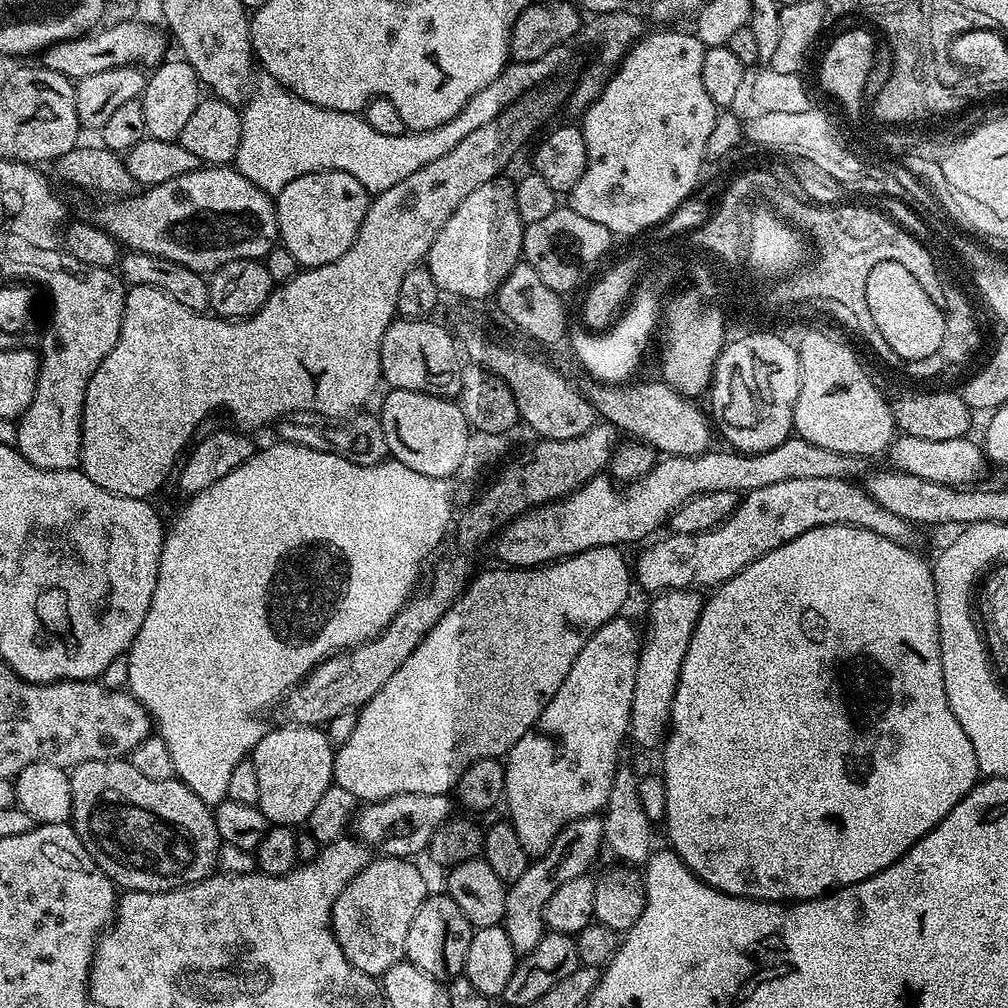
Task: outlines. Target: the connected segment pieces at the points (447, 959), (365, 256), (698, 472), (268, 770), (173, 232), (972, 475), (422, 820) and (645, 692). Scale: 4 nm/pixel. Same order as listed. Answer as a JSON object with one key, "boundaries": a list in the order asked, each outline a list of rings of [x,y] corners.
{"boundaries":[[[[447,894],[429,895],[423,906],[414,914],[414,922],[410,922],[410,935],[406,937],[407,960],[418,970],[426,970],[436,980],[447,982],[461,975],[466,962],[466,950],[470,950],[470,938],[474,929],[472,924],[458,910],[458,902],[454,902]]],[[[541,86],[527,92],[519,100],[515,100],[506,110],[502,110],[494,118],[490,118],[490,122],[486,122],[486,126],[482,126],[479,130],[473,130],[468,137],[462,138],[462,142],[458,142],[458,146],[454,146],[454,150],[450,150],[450,154],[442,154],[442,158],[437,158],[435,162],[422,166],[422,170],[414,170],[414,174],[410,174],[410,178],[402,178],[402,182],[398,182],[398,186],[390,186],[390,190],[375,193],[371,197],[366,214],[362,218],[362,226],[354,238],[352,248],[346,250],[346,254],[342,254],[342,258],[338,258],[334,262],[323,264],[317,268],[305,268],[297,271],[294,278],[290,278],[285,284],[273,287],[272,293],[268,295],[268,301],[253,316],[221,318],[215,314],[195,312],[182,306],[182,302],[174,302],[174,298],[170,298],[170,294],[166,294],[154,286],[131,285],[124,292],[124,313],[120,323],[118,342],[114,342],[114,350],[110,350],[110,354],[106,354],[106,358],[102,358],[98,370],[94,370],[94,374],[86,386],[84,413],[80,419],[79,467],[90,478],[90,482],[98,482],[98,486],[102,486],[102,490],[110,490],[115,496],[138,498],[139,500],[155,497],[155,492],[167,482],[171,472],[173,475],[182,453],[189,447],[190,441],[193,439],[192,431],[211,412],[216,412],[219,408],[225,408],[232,415],[232,420],[236,423],[233,425],[240,430],[264,428],[267,424],[272,423],[275,425],[277,422],[291,417],[288,416],[291,412],[317,412],[320,416],[329,416],[332,422],[340,422],[359,413],[363,409],[360,407],[371,398],[376,383],[379,385],[382,380],[380,374],[382,334],[386,334],[392,321],[397,319],[396,307],[398,306],[398,294],[402,290],[402,278],[406,278],[408,271],[417,267],[427,257],[434,238],[438,238],[438,230],[442,230],[442,226],[446,226],[450,214],[454,214],[454,210],[458,210],[462,206],[462,202],[466,202],[466,198],[470,198],[470,194],[474,194],[474,190],[478,190],[478,186],[486,186],[486,182],[503,177],[505,175],[504,167],[523,150],[524,143],[559,108],[562,108],[562,96],[560,100],[559,90],[548,87],[552,86]]],[[[795,434],[769,452],[749,454],[735,450],[716,451],[709,450],[701,456],[664,456],[657,459],[651,472],[625,483],[623,487],[618,486],[611,475],[601,474],[553,504],[543,504],[523,512],[518,519],[512,520],[496,533],[494,545],[496,556],[500,559],[497,561],[510,568],[534,568],[563,560],[565,556],[576,556],[591,548],[625,546],[635,540],[647,541],[647,536],[663,520],[665,523],[686,501],[714,490],[743,494],[762,486],[774,486],[774,482],[783,480],[846,480],[860,478],[856,477],[860,475],[863,477],[869,471],[869,461],[865,457],[826,450]]],[[[313,725],[283,726],[265,731],[250,759],[259,782],[259,807],[271,825],[293,827],[305,823],[322,794],[334,782],[335,747],[327,733]]],[[[201,166],[194,169],[190,174],[182,174],[179,178],[170,178],[170,182],[162,182],[161,184],[145,187],[143,190],[137,191],[127,198],[116,198],[111,202],[104,202],[104,205],[97,210],[94,220],[95,223],[99,224],[101,228],[105,228],[116,239],[117,244],[125,249],[161,256],[170,262],[178,262],[182,266],[190,266],[190,270],[201,274],[211,274],[217,268],[221,268],[224,264],[229,264],[235,260],[263,261],[268,253],[277,247],[280,235],[273,197],[269,193],[258,190],[258,186],[254,186],[254,182],[250,182],[250,178],[246,178],[232,166]]],[[[900,434],[893,439],[886,453],[886,459],[892,463],[889,465],[895,471],[914,474],[914,478],[922,478],[926,482],[938,482],[951,488],[976,486],[983,481],[980,479],[983,478],[984,471],[990,468],[990,461],[985,456],[983,447],[970,439],[965,435],[946,441],[935,441]]],[[[403,792],[385,800],[365,803],[357,811],[350,828],[355,839],[367,844],[369,849],[376,851],[377,848],[380,856],[416,858],[419,852],[423,853],[427,849],[436,831],[453,815],[452,808],[453,801],[447,795]]],[[[677,588],[671,592],[662,592],[655,597],[656,600],[652,604],[652,609],[648,612],[648,632],[646,628],[646,639],[643,641],[642,647],[639,651],[640,661],[638,662],[638,678],[634,682],[634,702],[632,703],[632,722],[630,725],[631,739],[636,739],[641,744],[640,748],[644,750],[650,750],[648,748],[659,749],[662,741],[665,739],[666,733],[670,728],[670,721],[672,718],[672,703],[674,702],[674,690],[678,686],[678,674],[682,670],[682,660],[686,658],[686,648],[690,646],[690,638],[694,634],[694,626],[698,622],[700,612],[704,609],[705,597],[701,595],[699,591],[689,590],[687,588]]]]}

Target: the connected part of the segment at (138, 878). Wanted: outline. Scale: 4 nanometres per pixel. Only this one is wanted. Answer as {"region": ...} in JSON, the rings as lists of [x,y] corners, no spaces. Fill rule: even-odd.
{"region":[[[127,759],[91,760],[75,765],[71,769],[70,790],[72,791],[72,814],[70,817],[72,827],[76,829],[82,846],[86,846],[90,858],[94,858],[94,862],[98,862],[100,869],[112,879],[113,884],[121,889],[130,892],[169,892],[172,888],[185,888],[187,884],[196,884],[199,880],[204,880],[213,875],[215,868],[212,867],[215,866],[216,859],[220,856],[220,848],[222,849],[216,817],[213,809],[206,802],[202,802],[202,798],[198,798],[198,794],[194,794],[194,790],[190,790],[190,786],[186,786],[180,779],[173,778],[166,782],[150,782],[150,778],[138,774],[138,770],[134,770],[134,766]]]}

